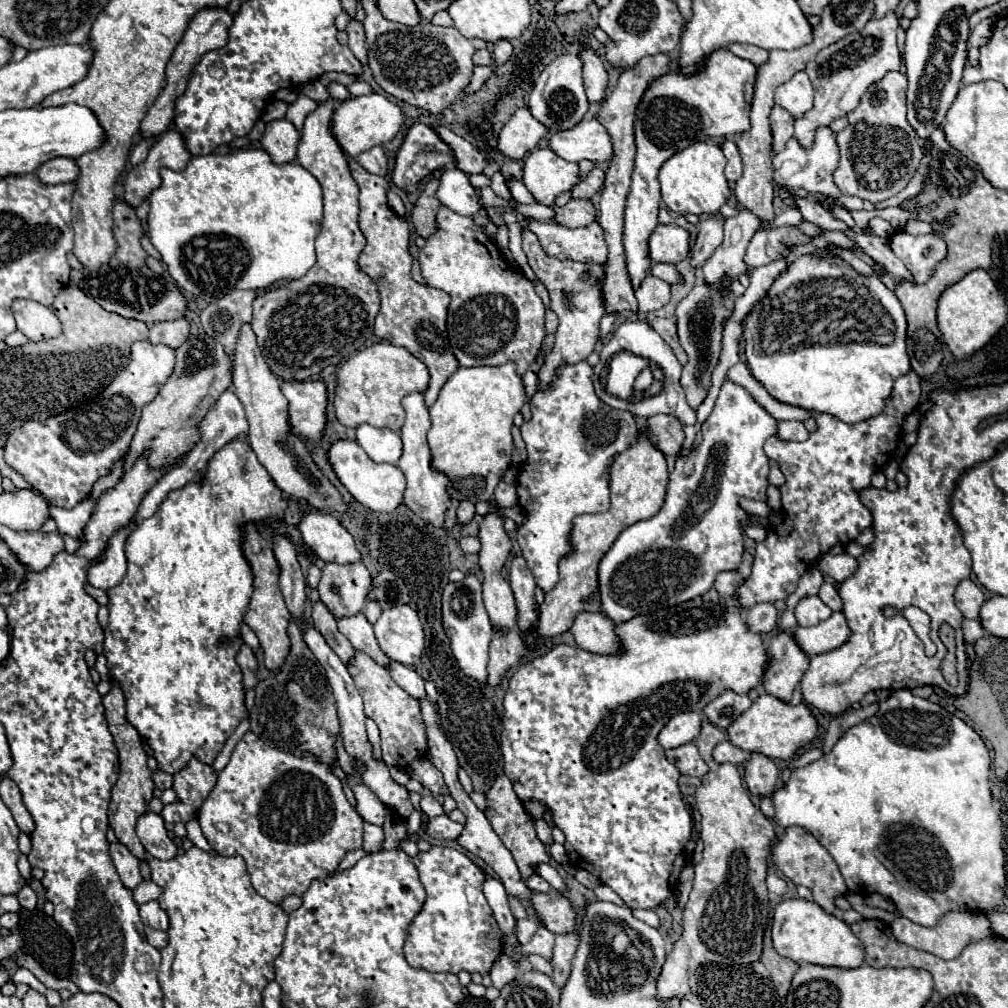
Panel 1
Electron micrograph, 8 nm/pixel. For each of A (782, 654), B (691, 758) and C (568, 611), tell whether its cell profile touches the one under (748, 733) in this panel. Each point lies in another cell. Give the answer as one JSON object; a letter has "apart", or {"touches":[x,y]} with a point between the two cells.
{"A":{"touches":[777,697]},"B":"apart","C":"apart"}

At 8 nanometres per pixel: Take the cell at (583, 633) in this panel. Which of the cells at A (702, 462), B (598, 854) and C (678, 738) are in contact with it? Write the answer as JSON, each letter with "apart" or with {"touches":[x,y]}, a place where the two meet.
{"A":{"touches":[607,617]},"B":{"touches":[600,653]},"C":"apart"}

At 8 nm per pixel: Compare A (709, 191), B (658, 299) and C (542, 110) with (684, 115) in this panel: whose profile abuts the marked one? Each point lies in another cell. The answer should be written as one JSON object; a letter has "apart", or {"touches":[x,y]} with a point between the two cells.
{"A":{"touches":[669,158]},"B":{"touches":[641,282]},"C":"apart"}

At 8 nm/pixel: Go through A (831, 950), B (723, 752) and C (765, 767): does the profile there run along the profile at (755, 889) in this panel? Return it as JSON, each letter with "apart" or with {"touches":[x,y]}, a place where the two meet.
{"A":{"touches":[770,913]},"B":{"touches":[727,762]},"C":{"touches":[747,788]}}

